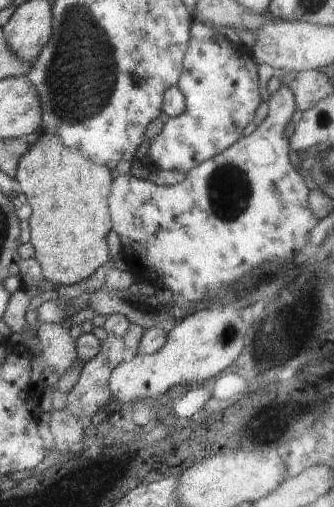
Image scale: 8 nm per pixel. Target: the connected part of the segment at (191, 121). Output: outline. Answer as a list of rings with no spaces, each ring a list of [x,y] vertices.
[[[193,19],[191,37],[184,55],[183,67],[177,87],[185,96],[185,111],[174,118],[168,118],[162,132],[151,140],[147,154],[142,158],[145,165],[161,167],[187,173],[205,160],[220,154],[231,147],[243,135],[243,129],[253,121],[255,111],[261,105],[257,61],[253,59],[252,49],[245,43],[235,45],[217,30]]]

